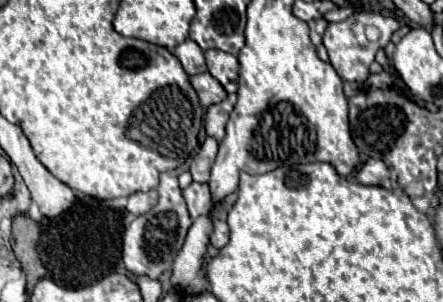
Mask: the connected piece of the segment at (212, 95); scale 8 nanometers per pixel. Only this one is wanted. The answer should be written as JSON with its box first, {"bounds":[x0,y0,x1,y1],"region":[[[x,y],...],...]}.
{"bounds":[190,73,226,107],"region":[[[200,73],[200,75],[192,75],[190,77],[192,87],[196,89],[202,107],[210,107],[214,103],[220,103],[222,99],[226,99],[226,91],[220,85],[220,81],[216,81],[210,73]]]}

